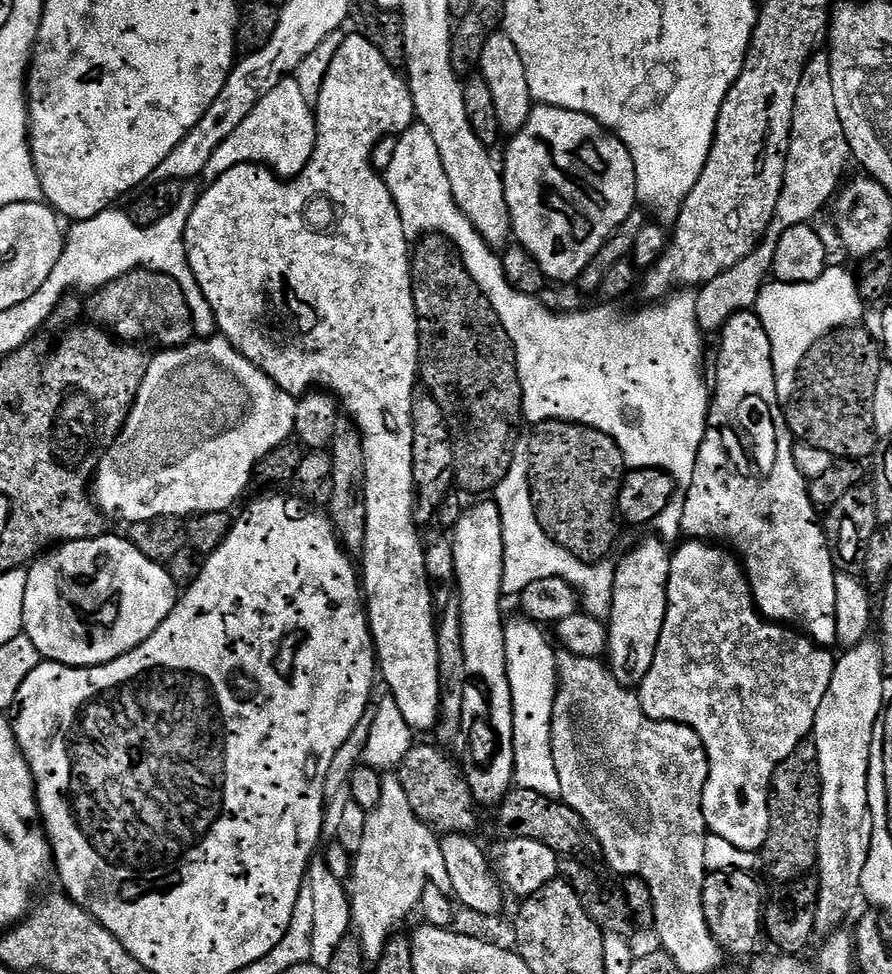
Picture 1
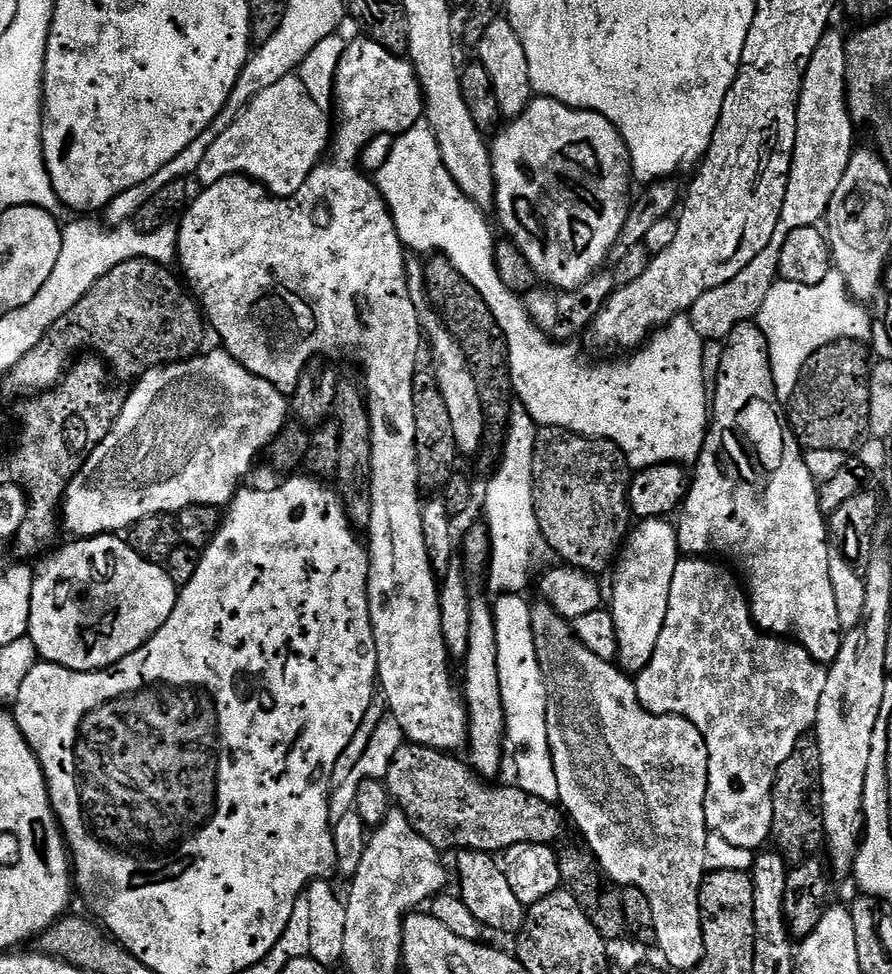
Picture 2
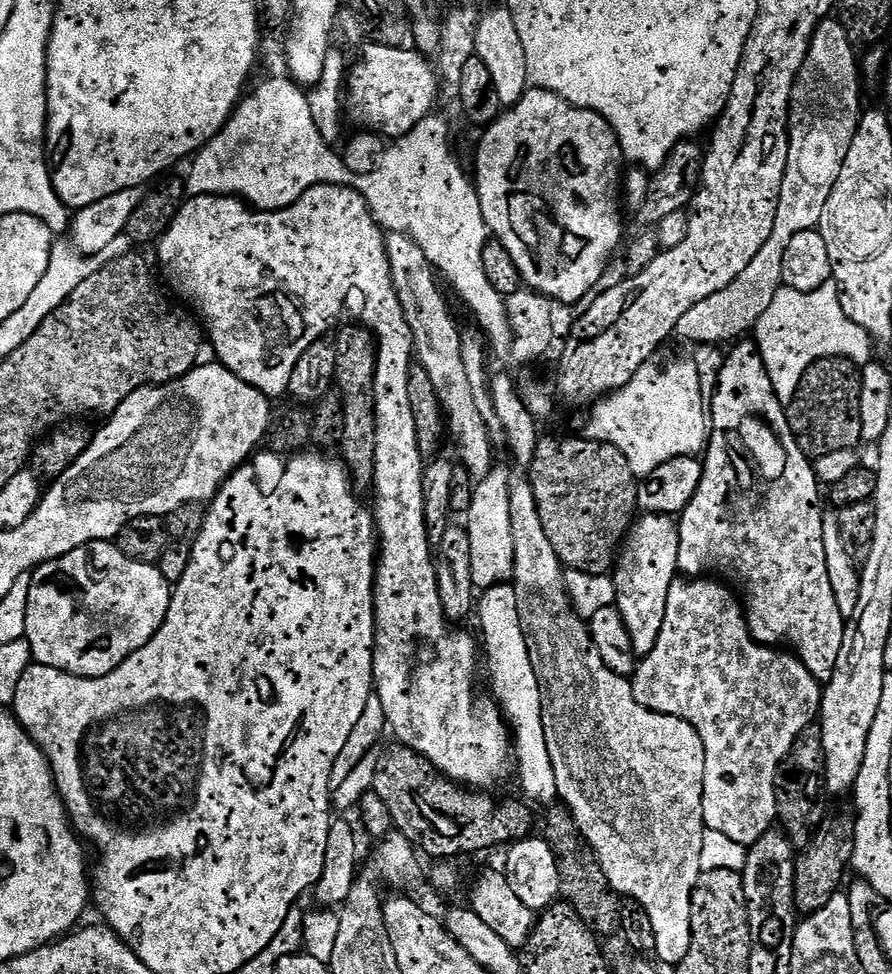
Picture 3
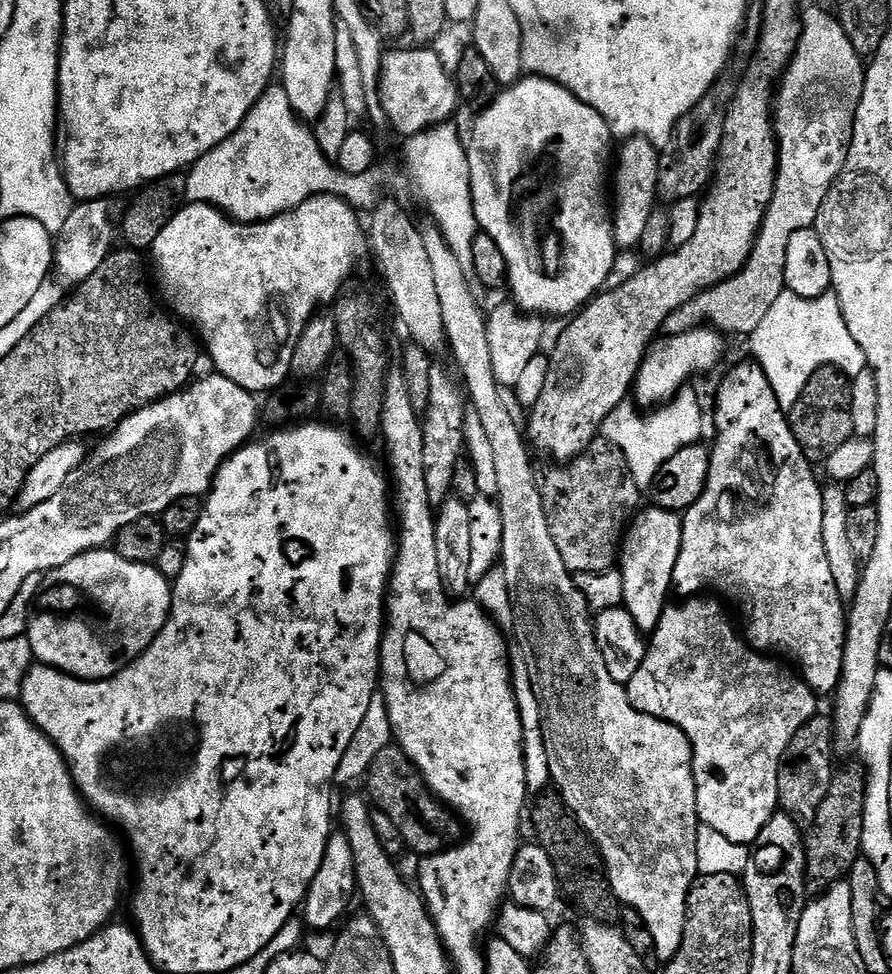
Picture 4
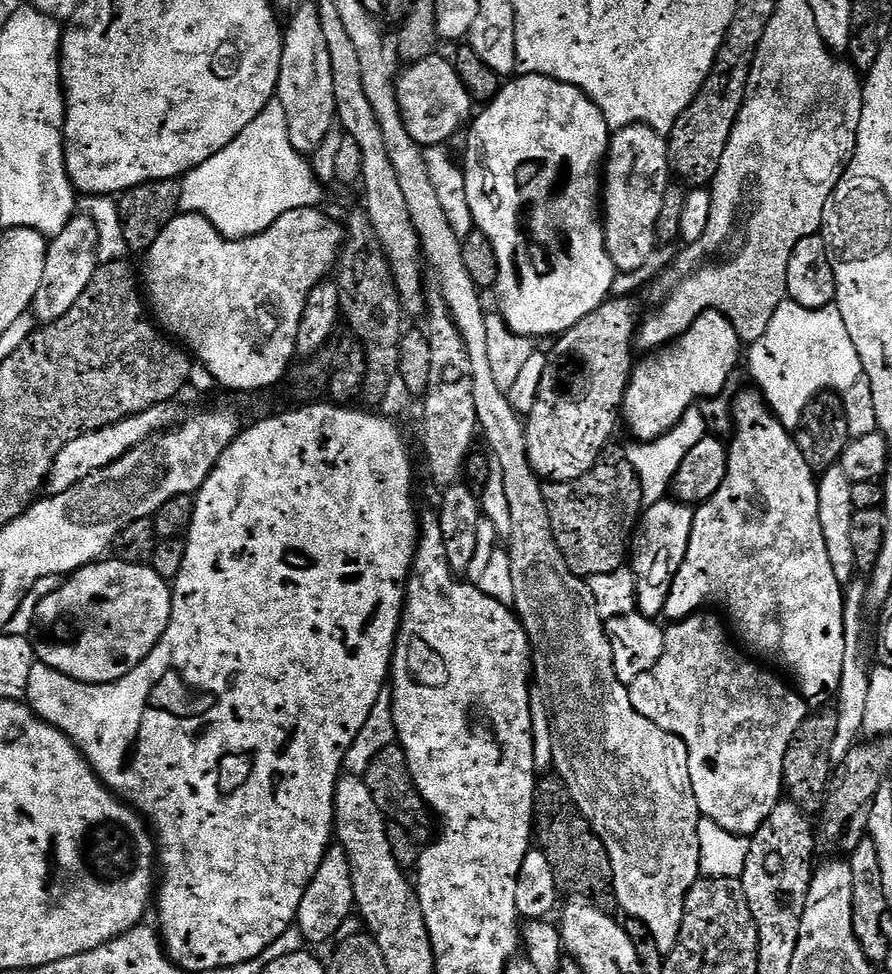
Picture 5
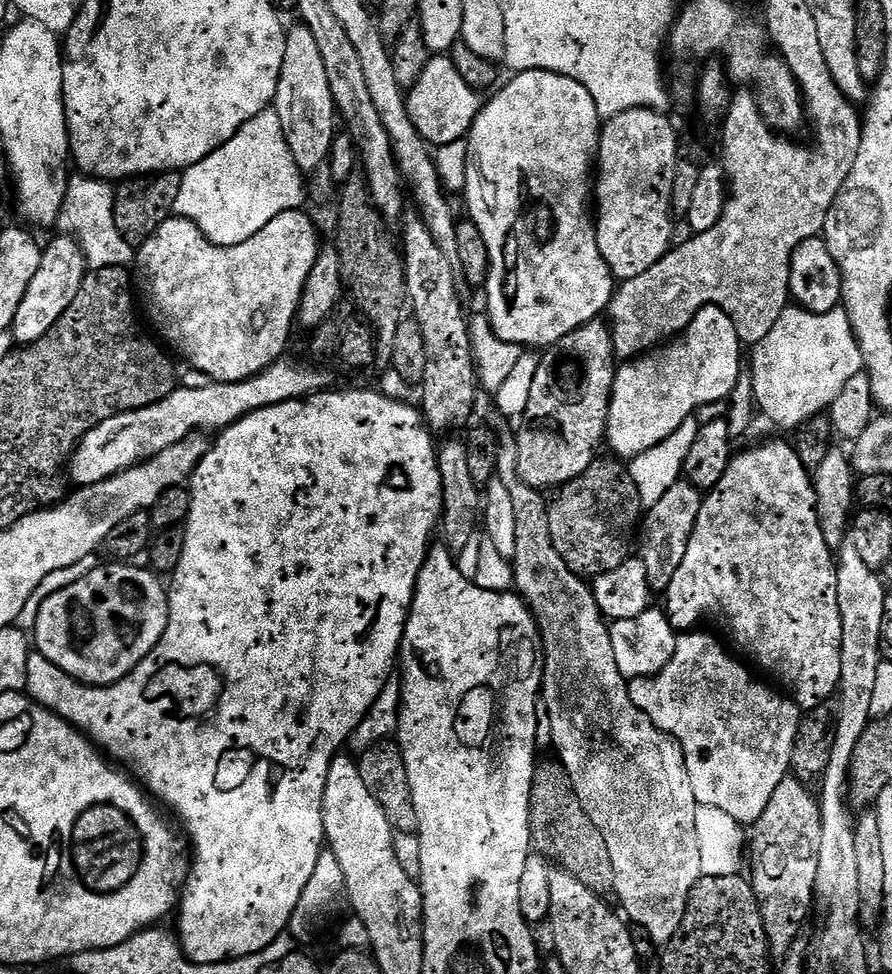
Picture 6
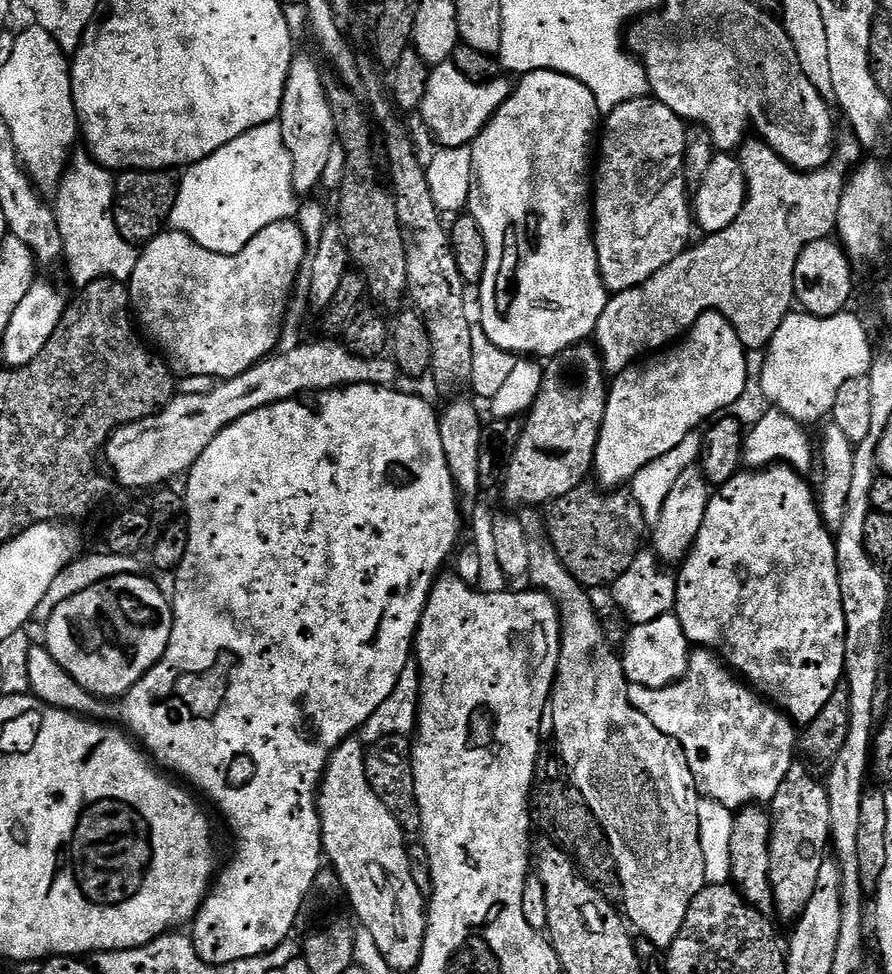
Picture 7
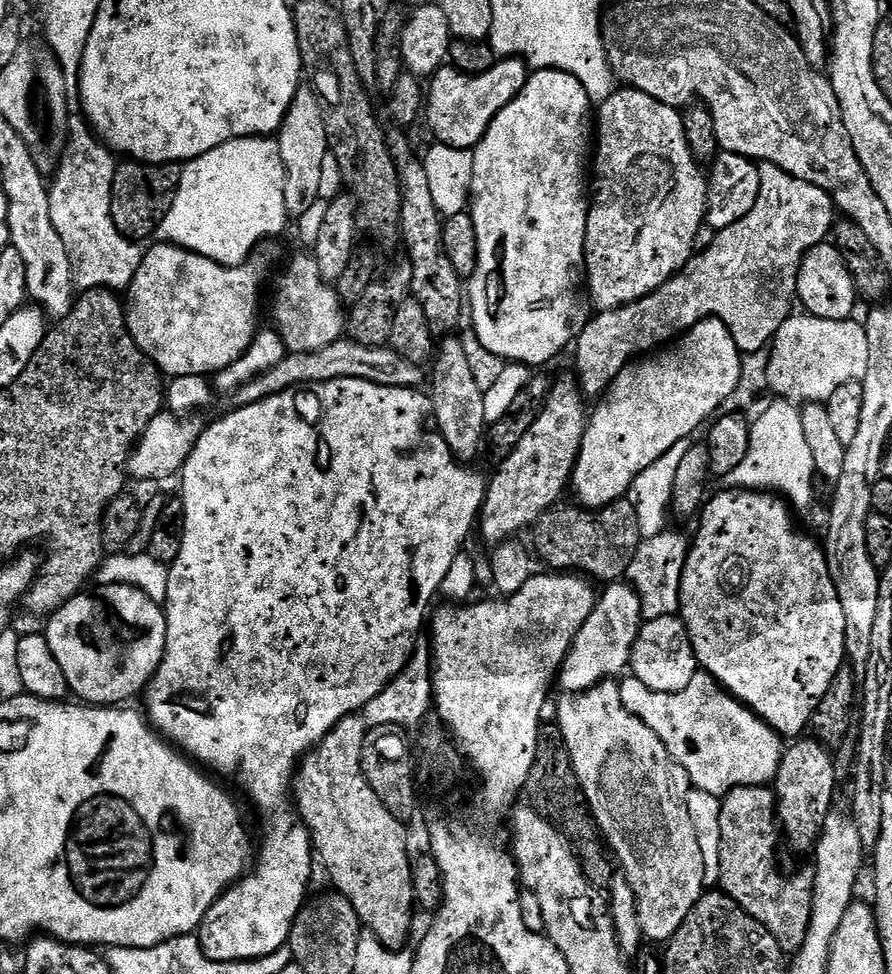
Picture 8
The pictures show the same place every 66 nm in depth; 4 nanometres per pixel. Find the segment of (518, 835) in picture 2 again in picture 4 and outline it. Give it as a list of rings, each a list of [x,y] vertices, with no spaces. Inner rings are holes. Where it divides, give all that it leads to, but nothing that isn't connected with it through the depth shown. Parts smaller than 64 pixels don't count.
[[[397,744],[388,745],[382,750],[374,760],[371,770],[366,780],[366,784],[372,787],[372,794],[380,804],[379,807],[388,813],[388,816],[394,818],[401,841],[404,840],[407,846],[416,854],[422,854],[421,857],[427,858],[443,852],[445,848],[455,845],[463,835],[461,830],[461,821],[453,811],[445,806],[445,803],[430,789],[425,782],[420,769],[404,752],[403,748]]]

